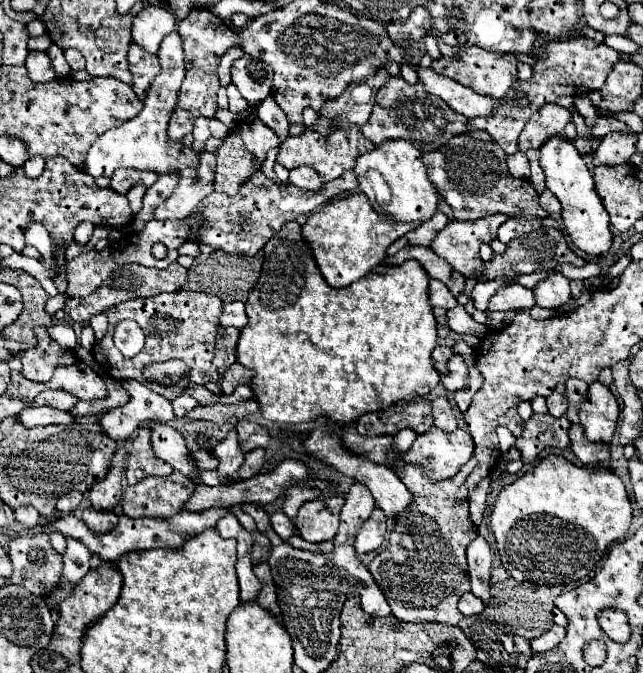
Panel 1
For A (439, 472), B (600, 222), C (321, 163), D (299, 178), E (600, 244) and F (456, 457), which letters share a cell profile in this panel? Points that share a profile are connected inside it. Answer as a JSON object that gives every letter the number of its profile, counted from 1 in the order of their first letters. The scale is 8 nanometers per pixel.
{"A":1,"B":2,"C":3,"D":4,"E":2,"F":1}

